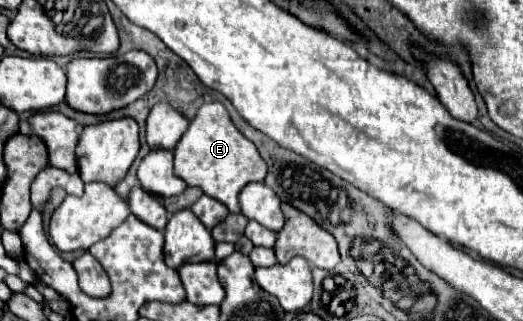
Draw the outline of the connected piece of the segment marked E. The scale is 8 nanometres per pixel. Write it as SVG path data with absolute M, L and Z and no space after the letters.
M220 102L204 104L174 148L174 174L180 176L188 186L196 186L206 196L226 204L232 214L240 212L240 190L250 182L262 182L266 170L268 168L262 156L256 152L256 146L238 132Z

